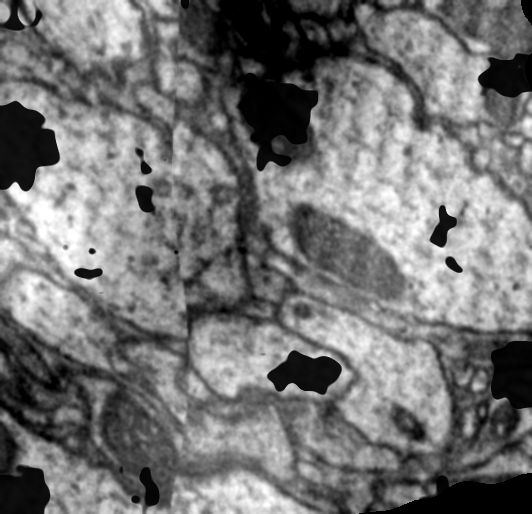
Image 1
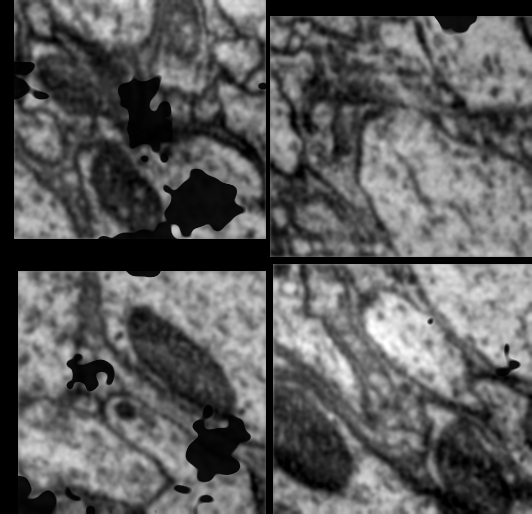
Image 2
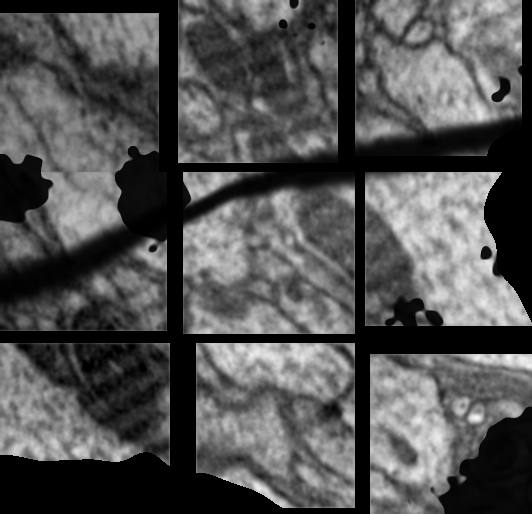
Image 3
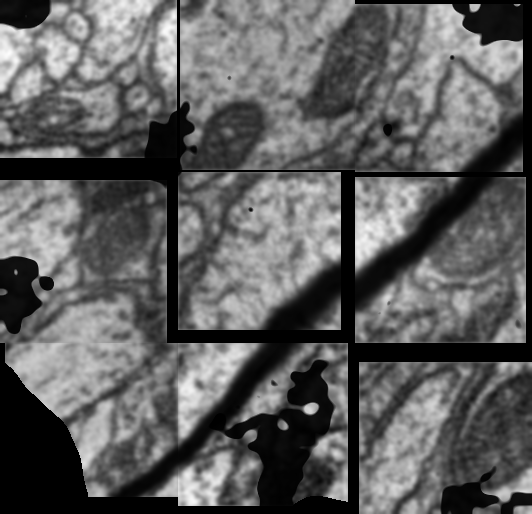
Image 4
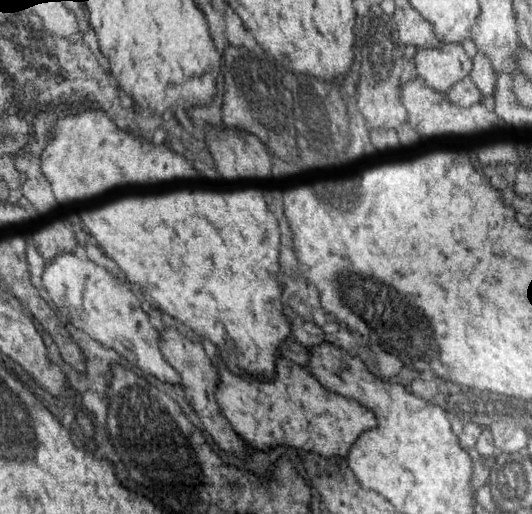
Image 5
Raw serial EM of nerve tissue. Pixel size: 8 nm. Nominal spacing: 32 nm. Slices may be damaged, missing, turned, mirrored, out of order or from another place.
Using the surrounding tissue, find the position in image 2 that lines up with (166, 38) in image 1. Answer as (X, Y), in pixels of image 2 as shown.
(36, 54)

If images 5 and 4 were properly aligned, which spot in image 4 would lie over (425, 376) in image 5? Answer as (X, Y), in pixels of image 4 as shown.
(403, 10)

